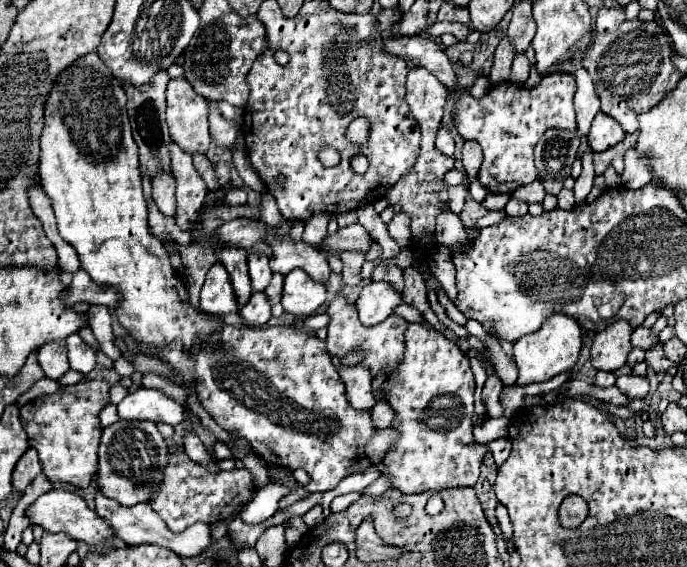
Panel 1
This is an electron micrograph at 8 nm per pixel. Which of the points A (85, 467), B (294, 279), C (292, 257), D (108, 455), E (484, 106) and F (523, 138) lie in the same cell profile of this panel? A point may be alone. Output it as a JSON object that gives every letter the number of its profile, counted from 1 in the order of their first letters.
{"A":1,"B":2,"C":3,"D":4,"E":5,"F":5}

